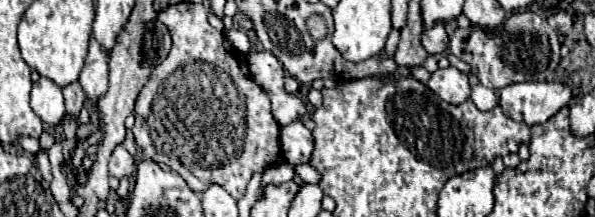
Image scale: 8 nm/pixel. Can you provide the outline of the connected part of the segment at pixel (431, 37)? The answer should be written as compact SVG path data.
M437 22L437 26L423 30L423 46L429 54L437 54L437 52L445 52L449 44L449 36L445 32L445 26L441 26L441 22Z

